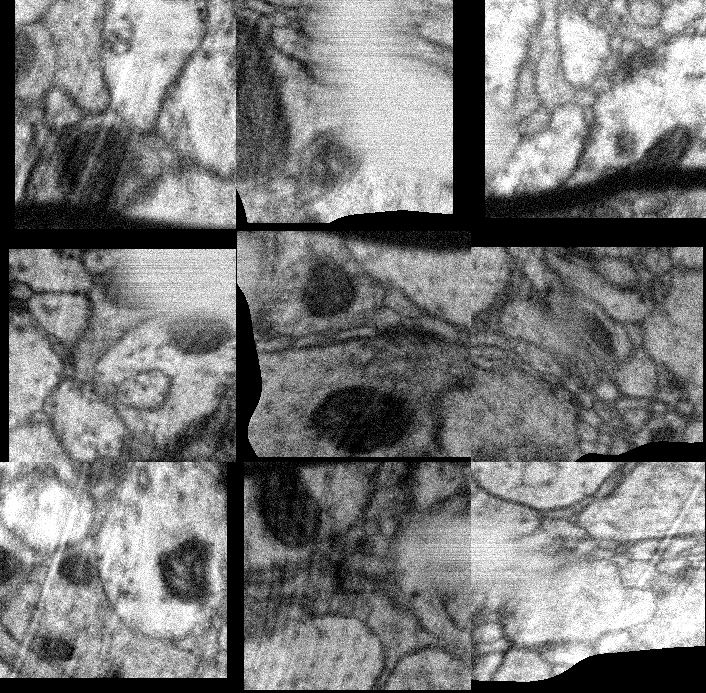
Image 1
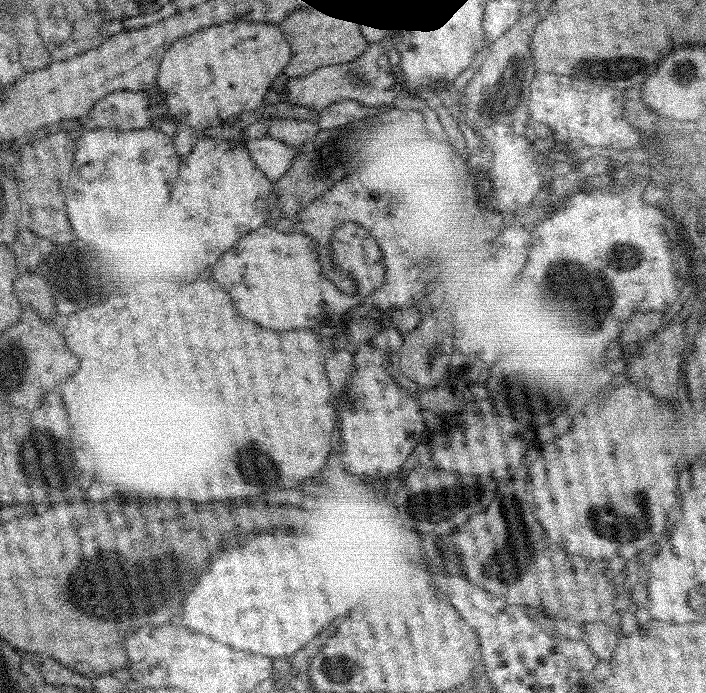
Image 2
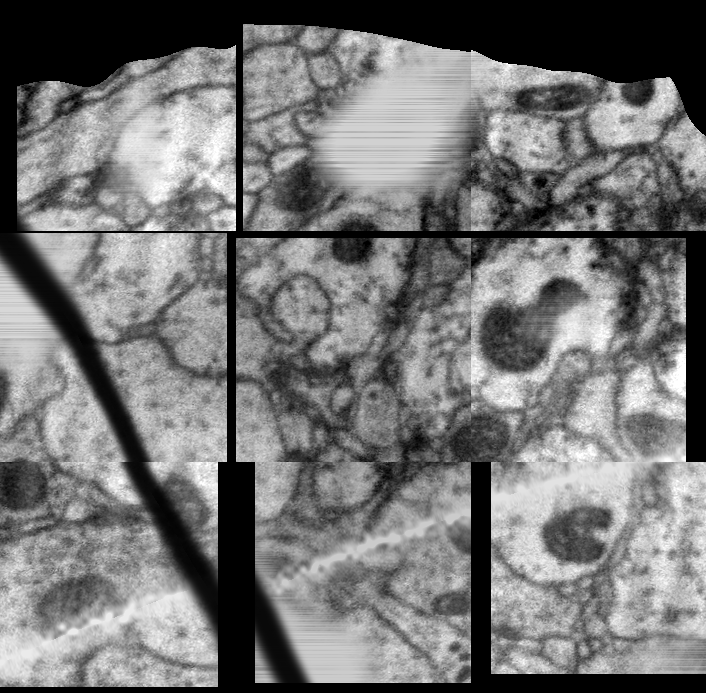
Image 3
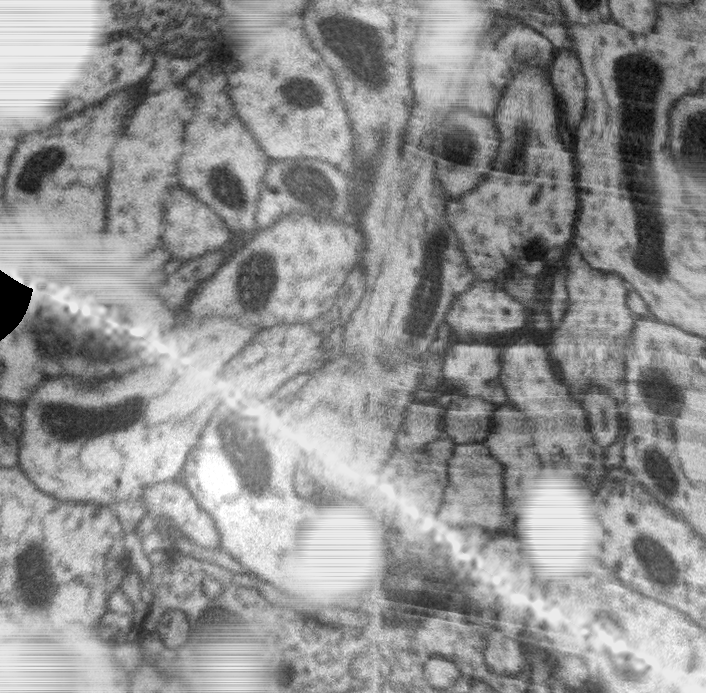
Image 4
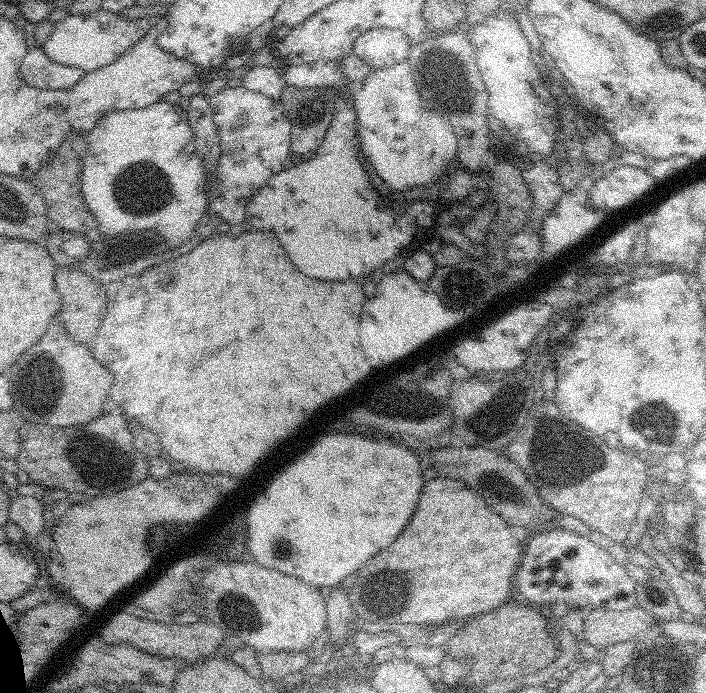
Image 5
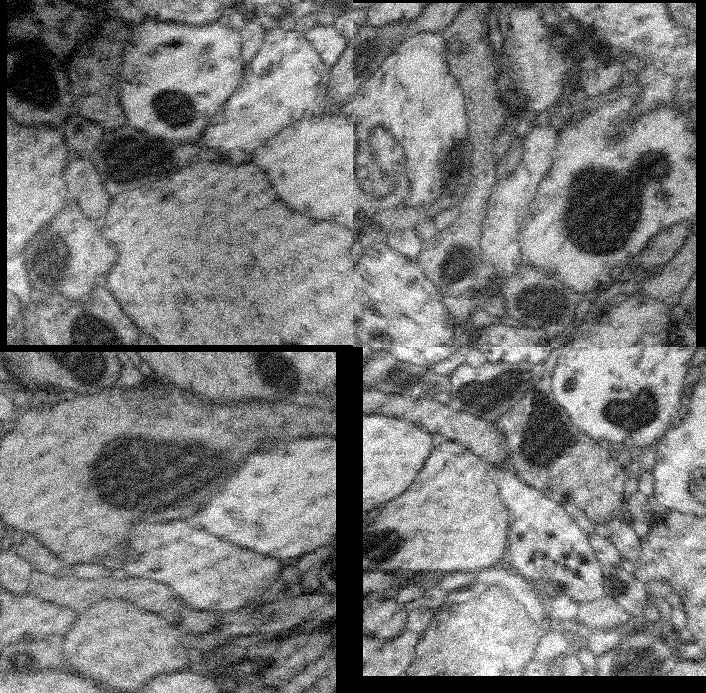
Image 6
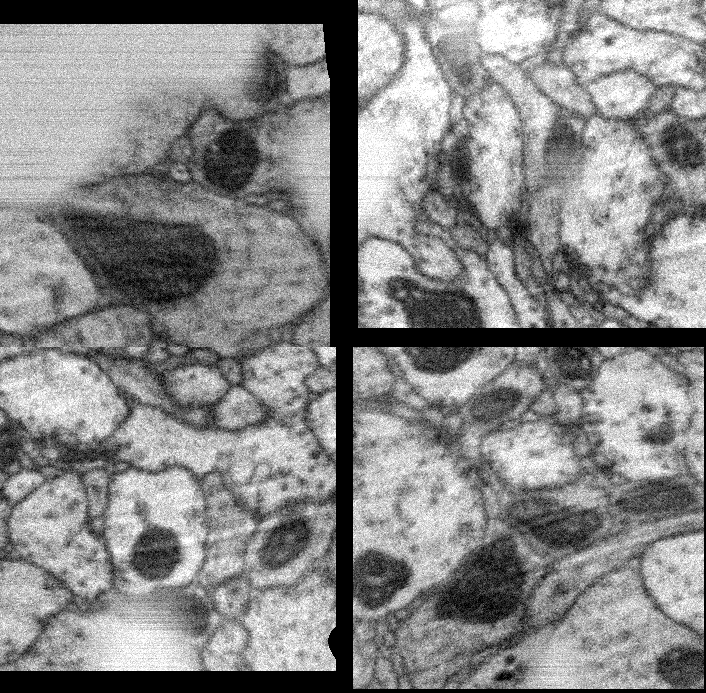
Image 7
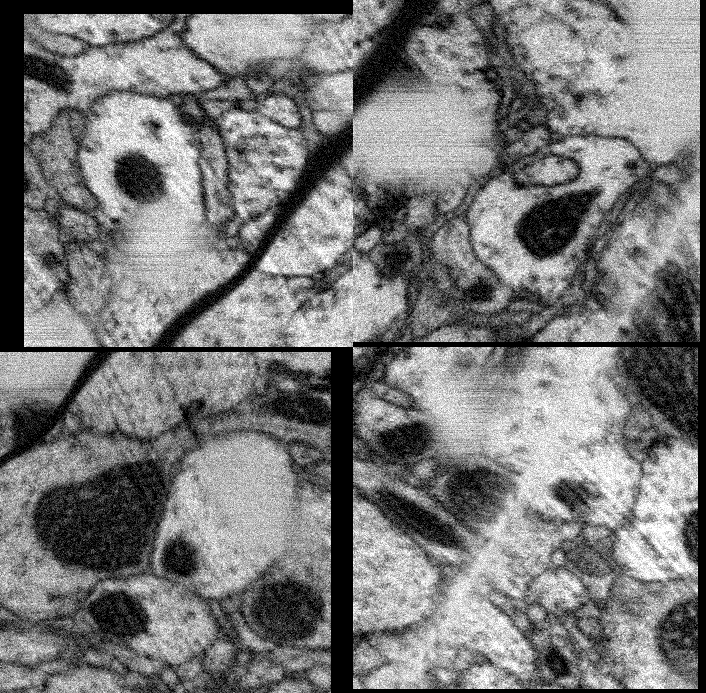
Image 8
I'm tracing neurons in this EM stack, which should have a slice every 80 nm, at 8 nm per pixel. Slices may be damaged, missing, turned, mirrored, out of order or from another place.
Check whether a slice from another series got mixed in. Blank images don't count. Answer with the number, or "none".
4

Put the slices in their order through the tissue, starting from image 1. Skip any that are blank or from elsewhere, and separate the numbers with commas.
1, 3, 2, 6, 7, 5, 8

